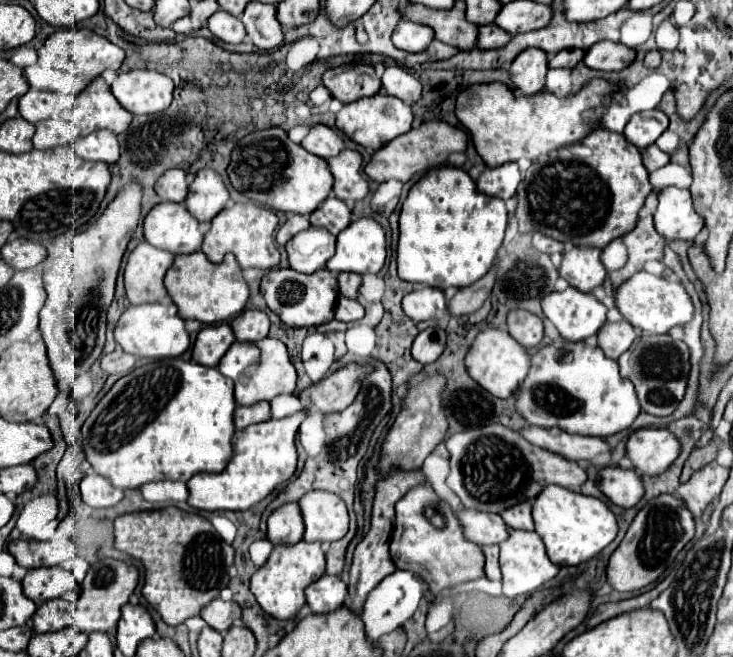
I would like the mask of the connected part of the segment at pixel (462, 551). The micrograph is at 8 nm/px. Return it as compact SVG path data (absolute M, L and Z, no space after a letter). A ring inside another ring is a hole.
M423 483L415 489L409 491L409 495L405 495L399 503L397 503L397 523L395 523L395 531L391 537L391 557L395 559L395 565L399 569L409 569L419 573L425 583L429 583L429 591L433 595L441 595L443 589L461 585L461 583L469 583L473 579L483 577L483 551L479 545L469 543L463 533L461 533L461 525L455 517L455 513L451 511L449 505L441 505L441 499L435 495L433 487L429 483Z

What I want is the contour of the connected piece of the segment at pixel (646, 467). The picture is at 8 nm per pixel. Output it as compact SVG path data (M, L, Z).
M637 429L627 439L627 457L641 475L663 473L679 455L681 445L667 429Z

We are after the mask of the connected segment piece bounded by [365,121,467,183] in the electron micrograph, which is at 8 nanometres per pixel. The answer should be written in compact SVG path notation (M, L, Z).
M427 121L427 123L421 123L419 129L411 129L409 133L393 139L393 143L387 143L379 151L375 151L371 161L365 165L365 175L377 183L383 183L389 179L407 183L417 171L423 171L423 169L427 171L427 169L439 167L447 161L449 153L465 151L465 147L467 147L465 131L455 129L455 127L447 125L445 121Z

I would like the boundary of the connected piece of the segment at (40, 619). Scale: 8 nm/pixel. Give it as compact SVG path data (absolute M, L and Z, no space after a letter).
M65 597L45 601L33 615L35 633L59 631L63 627L73 625L73 609L73 603L69 603Z

